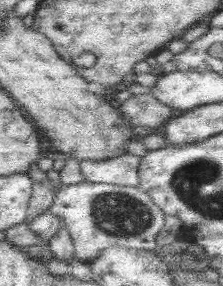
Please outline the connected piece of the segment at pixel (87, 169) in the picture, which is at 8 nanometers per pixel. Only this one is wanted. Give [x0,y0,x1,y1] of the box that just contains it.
[80,153,140,187]

